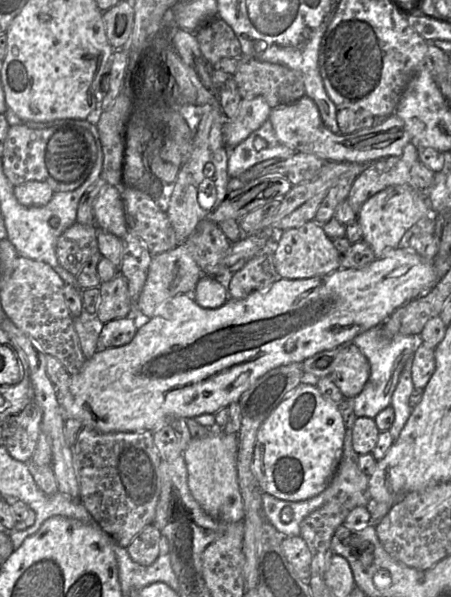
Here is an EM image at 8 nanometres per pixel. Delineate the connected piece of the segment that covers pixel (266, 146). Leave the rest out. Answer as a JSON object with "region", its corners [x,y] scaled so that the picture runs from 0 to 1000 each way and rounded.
{"region":[[[596,199],[517,250],[506,251],[503,290],[525,296],[554,280],[594,266],[634,266],[652,251],[612,231]]]}

